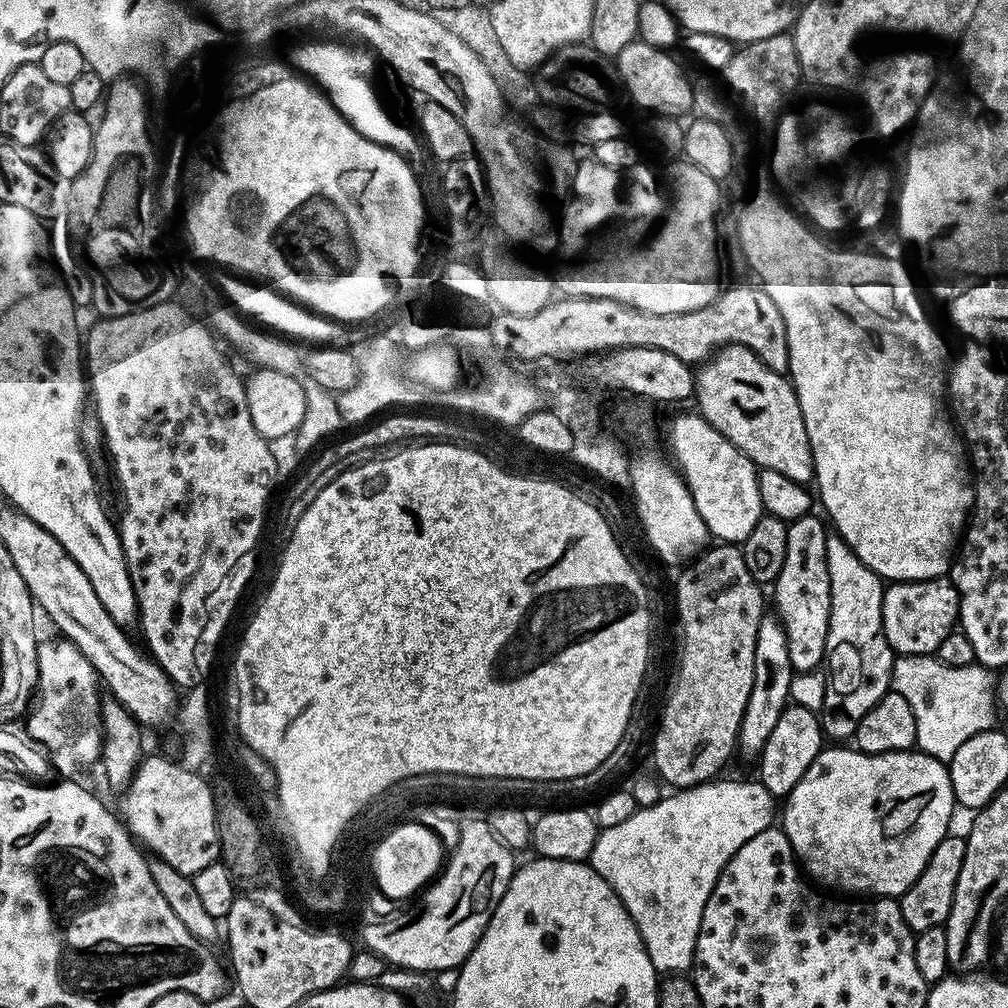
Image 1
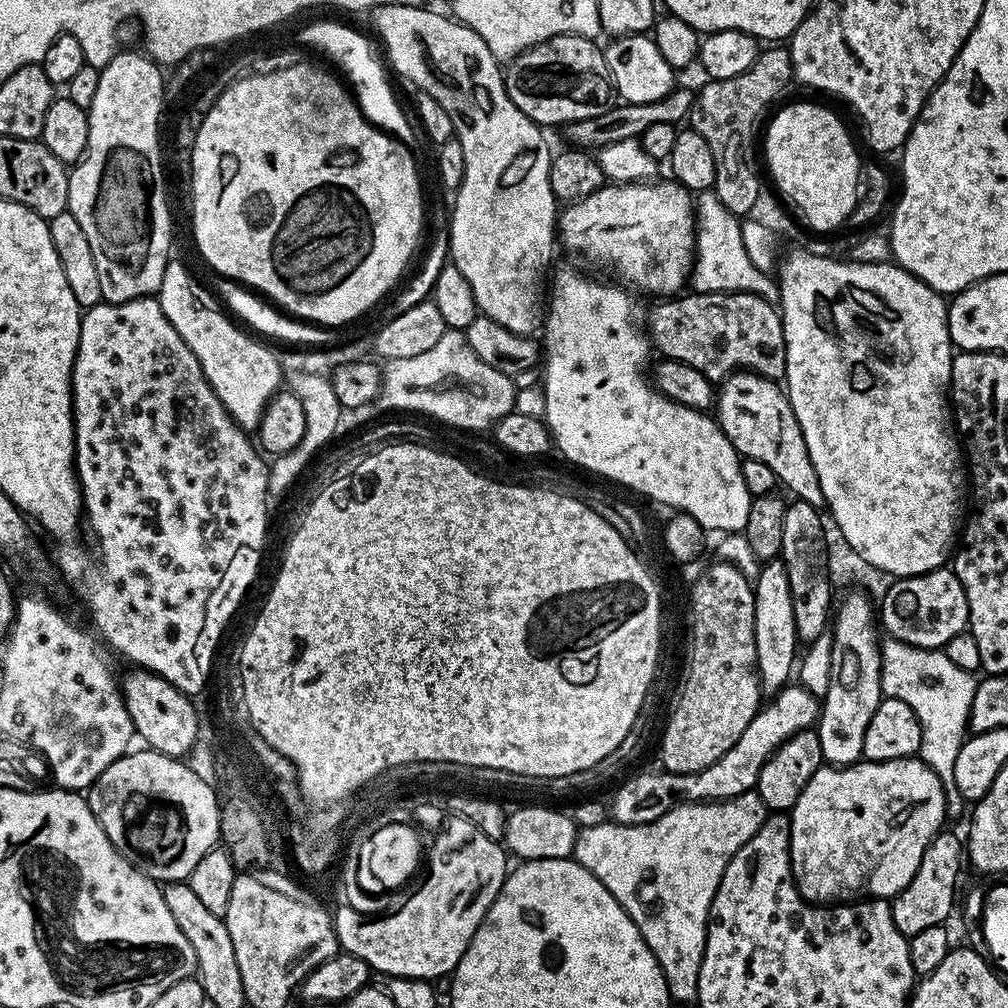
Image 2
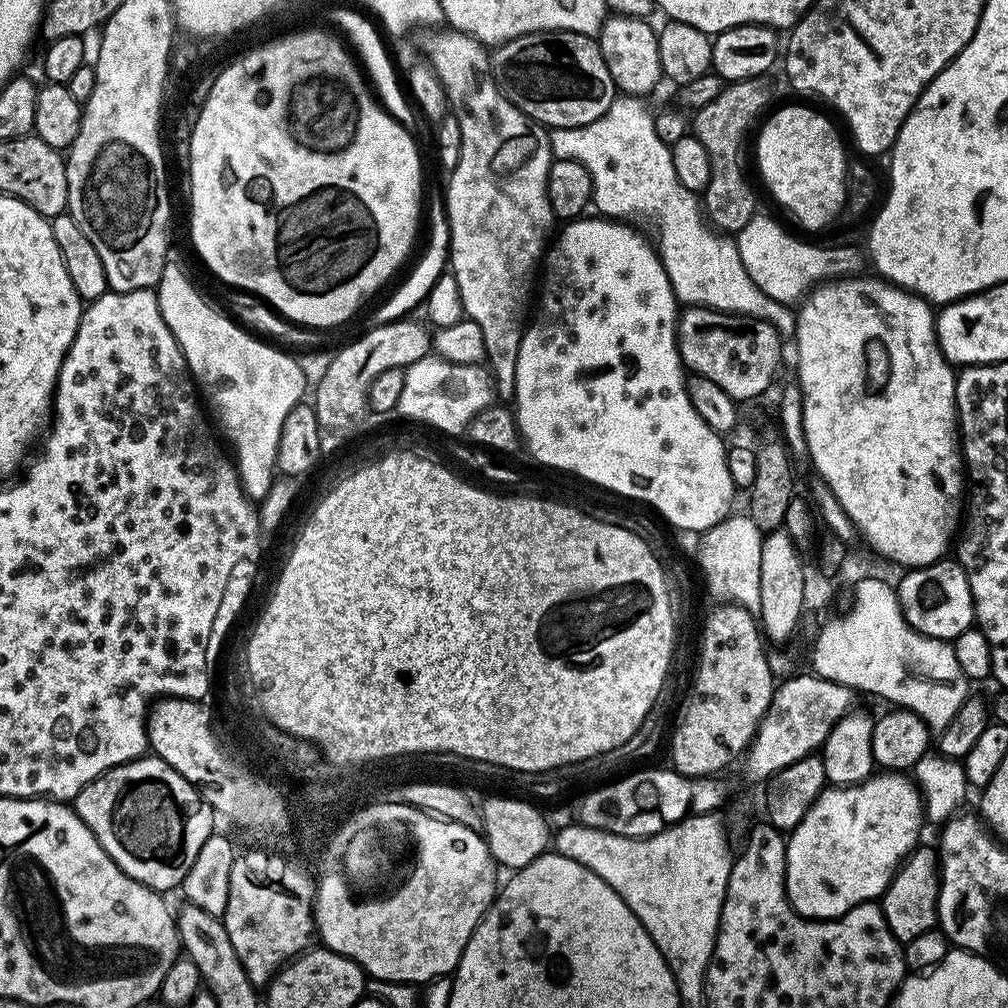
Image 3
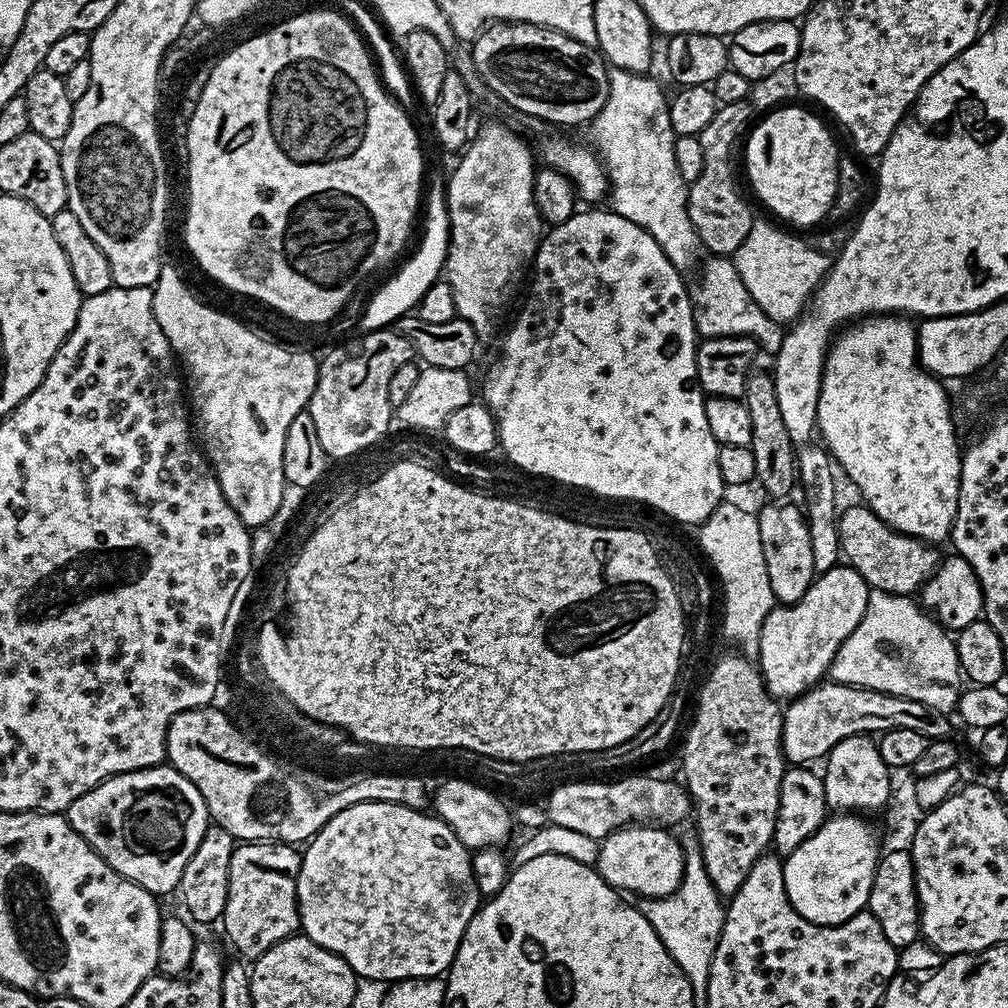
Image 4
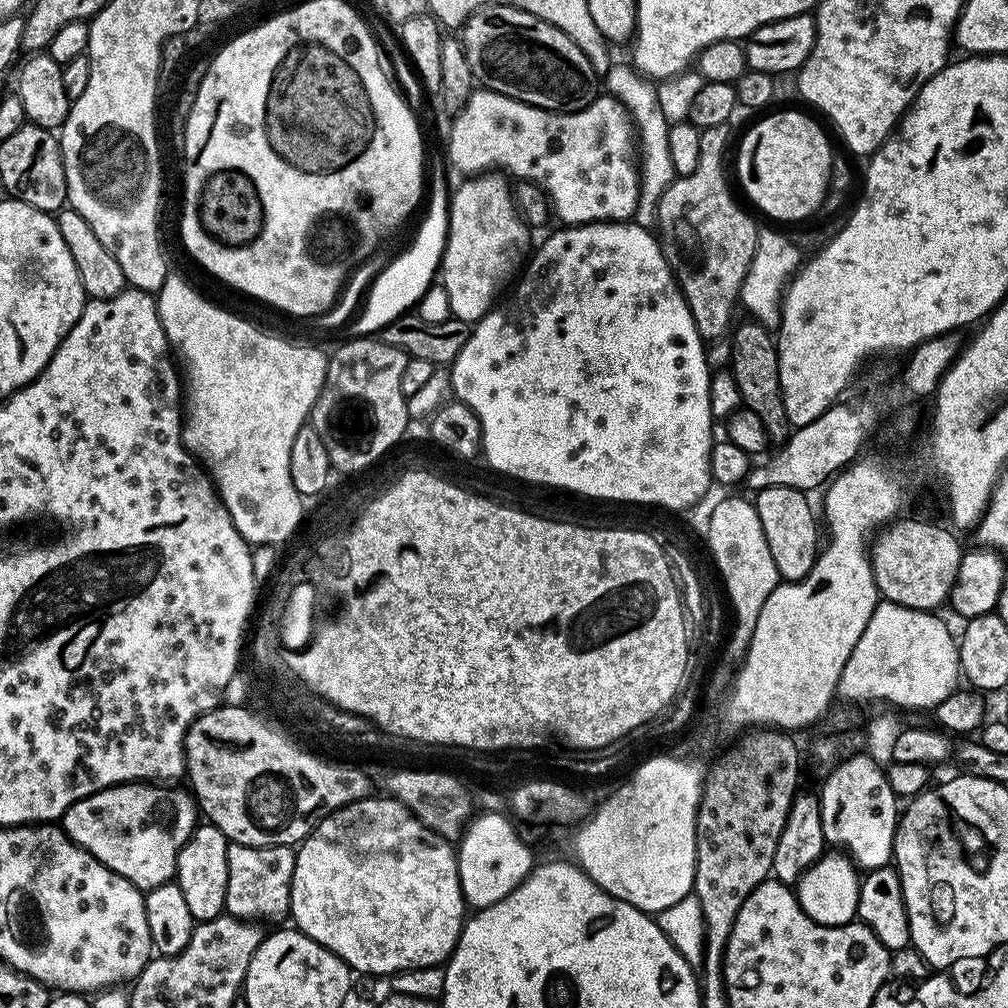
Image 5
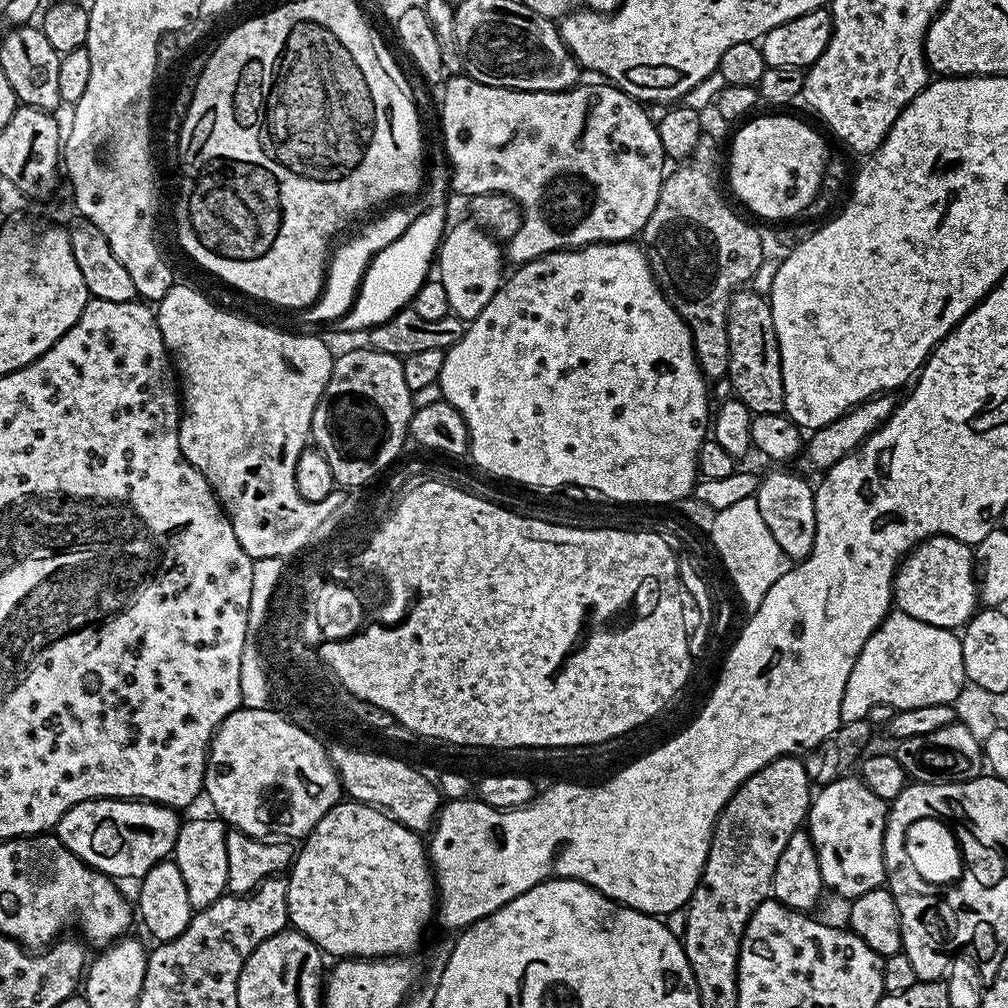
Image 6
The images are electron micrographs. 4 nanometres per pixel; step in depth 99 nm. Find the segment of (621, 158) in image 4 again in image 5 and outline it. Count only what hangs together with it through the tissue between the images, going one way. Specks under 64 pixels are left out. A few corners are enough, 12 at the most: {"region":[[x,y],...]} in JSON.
{"region":[[628,62],[602,84],[628,109],[638,137],[635,223],[655,225],[677,177],[657,85]]}

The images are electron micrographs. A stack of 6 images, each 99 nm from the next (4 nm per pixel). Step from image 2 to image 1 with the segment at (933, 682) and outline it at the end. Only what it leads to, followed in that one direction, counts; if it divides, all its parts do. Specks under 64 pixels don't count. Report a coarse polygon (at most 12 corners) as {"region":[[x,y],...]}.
{"region":[[935,655],[892,661],[915,747],[951,762],[989,731],[997,677]]}

